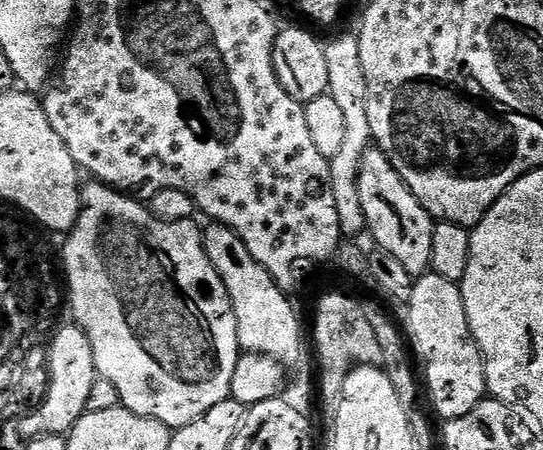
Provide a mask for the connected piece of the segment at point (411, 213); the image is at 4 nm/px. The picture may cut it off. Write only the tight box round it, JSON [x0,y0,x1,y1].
[358,149,436,277]

